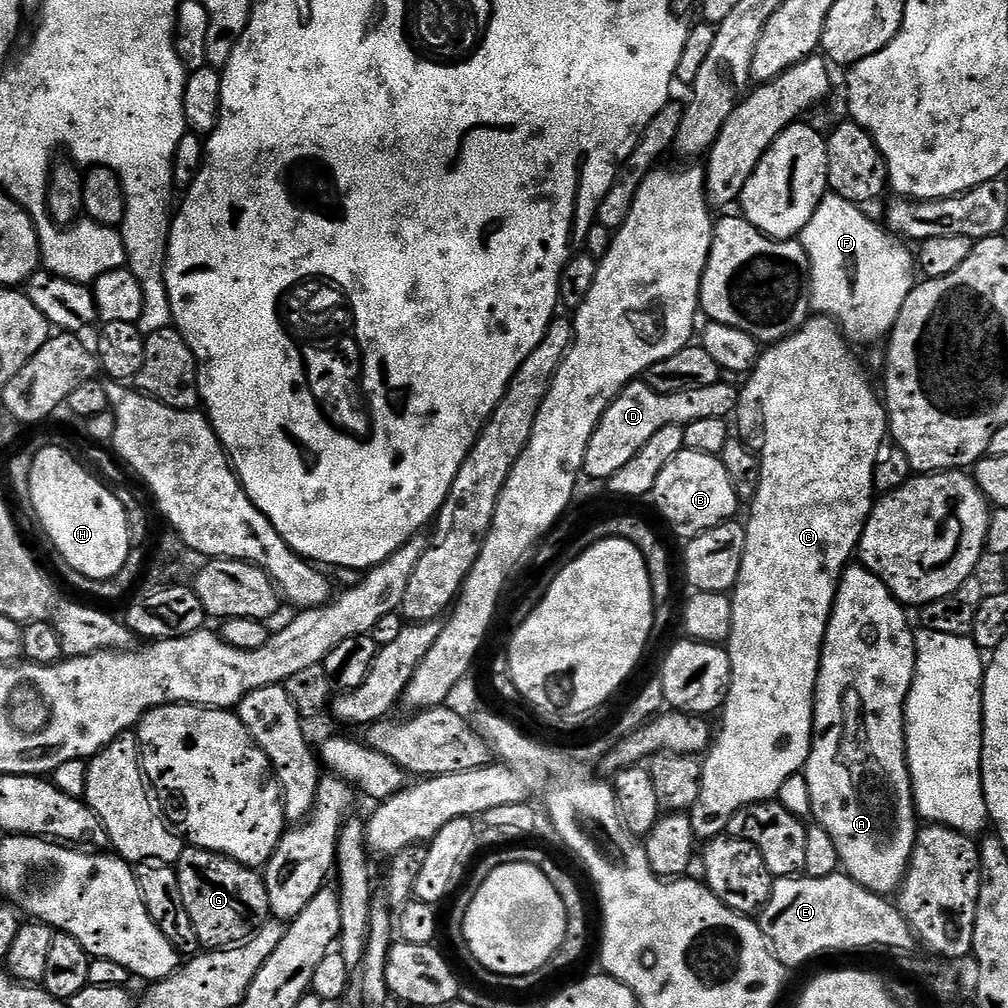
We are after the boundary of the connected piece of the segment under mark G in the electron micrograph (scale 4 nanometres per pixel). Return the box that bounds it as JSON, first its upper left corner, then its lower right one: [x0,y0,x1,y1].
[174,846,270,949]

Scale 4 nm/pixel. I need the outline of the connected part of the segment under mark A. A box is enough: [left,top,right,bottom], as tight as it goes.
[802,566,918,894]

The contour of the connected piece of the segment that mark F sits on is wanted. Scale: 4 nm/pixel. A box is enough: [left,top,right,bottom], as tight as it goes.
[798,194,918,346]

